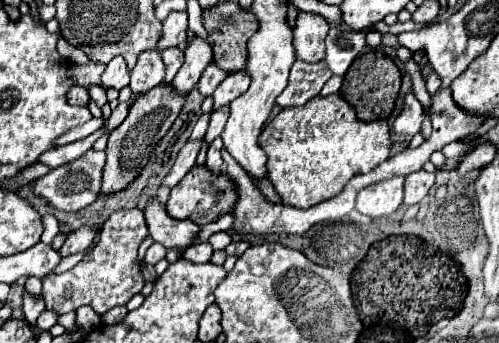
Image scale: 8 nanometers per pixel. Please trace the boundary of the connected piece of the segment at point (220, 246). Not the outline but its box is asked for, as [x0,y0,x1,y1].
[208,232,232,250]

